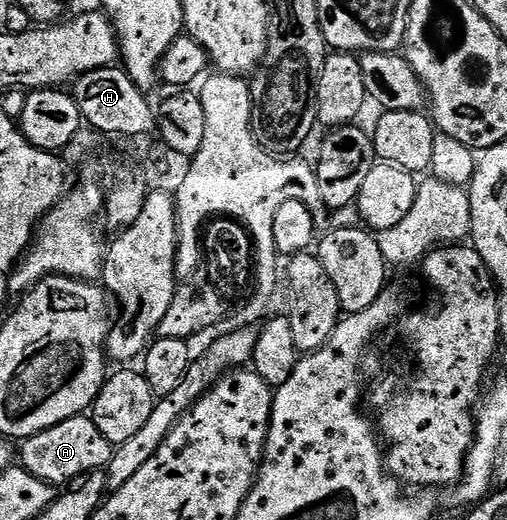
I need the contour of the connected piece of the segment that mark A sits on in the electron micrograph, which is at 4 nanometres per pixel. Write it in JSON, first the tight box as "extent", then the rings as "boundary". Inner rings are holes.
{"extent":[18,416,113,484],"boundary":[[[77,416],[70,420],[62,420],[62,424],[54,424],[54,428],[46,428],[38,432],[33,438],[23,439],[18,458],[24,469],[38,476],[43,482],[61,484],[71,478],[83,479],[94,470],[104,470],[108,461],[112,459],[113,443],[98,432],[91,417]]]}

